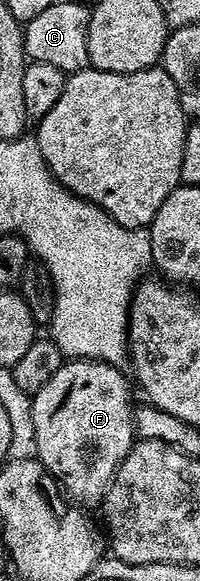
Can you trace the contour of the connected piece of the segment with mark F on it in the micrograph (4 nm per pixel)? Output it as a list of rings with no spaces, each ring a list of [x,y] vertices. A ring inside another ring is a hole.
[[[71,358],[30,397],[34,455],[46,472],[59,481],[62,491],[87,510],[102,505],[119,463],[137,439],[131,388],[119,371],[104,360]]]

